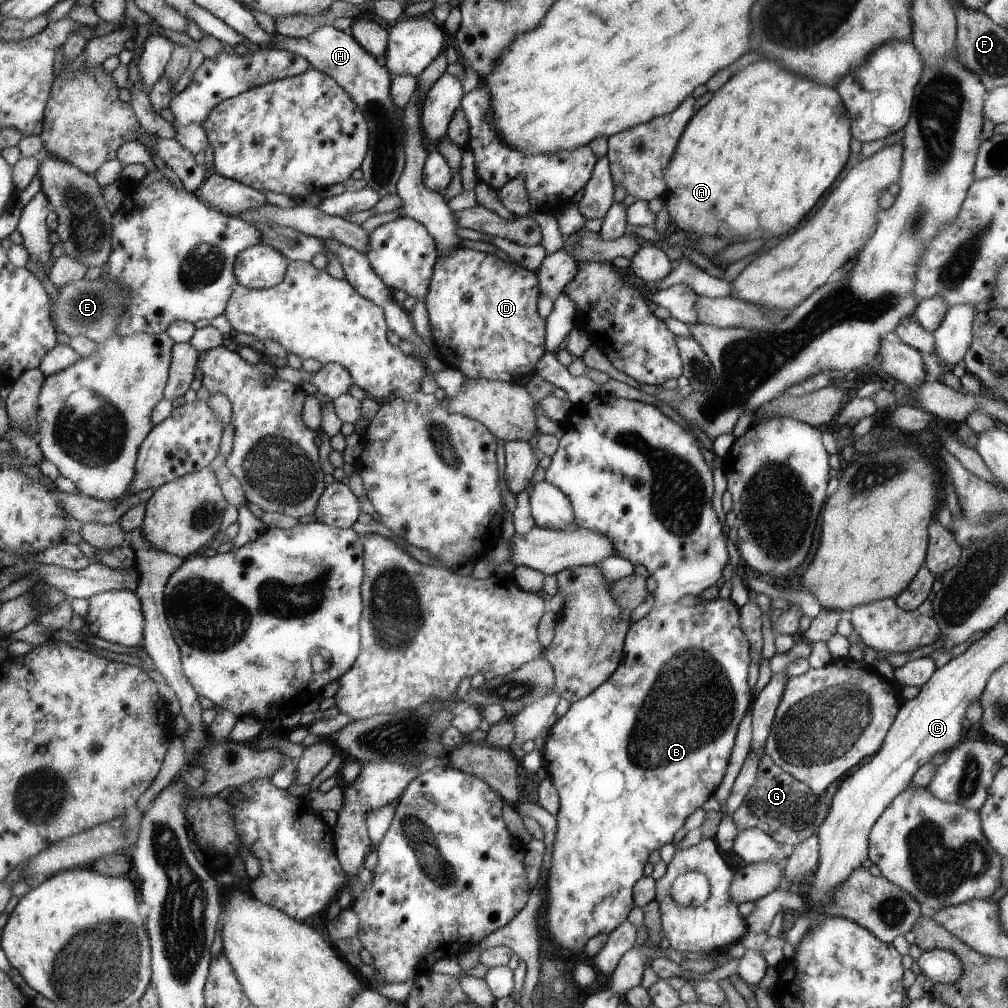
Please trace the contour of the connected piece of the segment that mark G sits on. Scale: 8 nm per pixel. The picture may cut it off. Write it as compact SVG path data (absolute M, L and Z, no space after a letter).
M764 753L758 762L756 780L748 794L744 796L744 802L736 808L732 820L737 830L755 827L778 843L792 846L817 832L818 828L814 827L814 821L818 813L818 802L819 797L806 784L784 772Z

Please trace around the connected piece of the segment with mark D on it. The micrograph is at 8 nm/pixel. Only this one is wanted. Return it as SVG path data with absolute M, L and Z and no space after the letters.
M461 246L438 256L429 295L424 304L428 310L431 335L436 352L447 367L458 368L469 378L516 383L535 375L537 364L545 355L546 320L538 316L538 278L530 270L504 262L494 254L484 254Z

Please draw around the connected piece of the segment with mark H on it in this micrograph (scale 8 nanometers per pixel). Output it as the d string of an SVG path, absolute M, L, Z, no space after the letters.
M331 25L322 26L314 30L306 38L294 38L282 34L272 34L272 46L270 49L282 49L297 53L310 62L311 67L327 76L333 77L341 88L344 88L349 96L356 102L368 118L369 130L372 139L369 141L369 153L362 164L363 179L369 186L376 188L381 196L397 193L397 184L405 172L408 162L406 157L406 126L402 118L406 112L400 110L394 104L392 94L393 73L388 71L380 60L370 56L356 38L344 34L343 31L333 28Z

